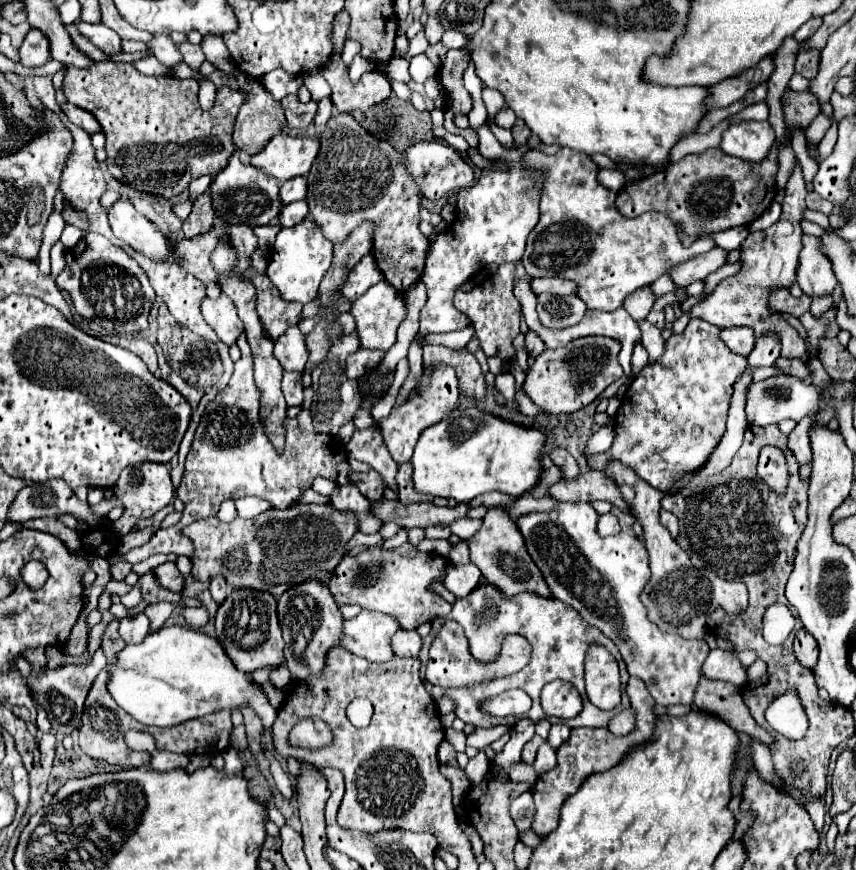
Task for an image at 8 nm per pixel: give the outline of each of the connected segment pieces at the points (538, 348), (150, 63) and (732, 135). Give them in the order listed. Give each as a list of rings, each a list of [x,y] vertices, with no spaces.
[[[525,332],[525,346],[527,346],[527,352],[531,358],[539,356],[543,350],[545,350],[545,344],[543,340],[539,340],[539,336],[535,336],[535,332]]]
[[[154,56],[138,60],[134,63],[134,66],[146,76],[174,76],[173,71],[159,62]]]
[[[741,122],[725,130],[721,150],[747,162],[761,162],[773,144],[775,132],[769,122]]]

